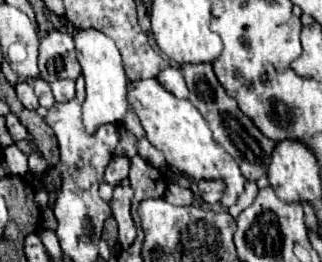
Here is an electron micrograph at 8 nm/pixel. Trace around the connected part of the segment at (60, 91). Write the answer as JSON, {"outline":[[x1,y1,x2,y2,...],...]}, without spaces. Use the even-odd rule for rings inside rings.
{"outline":[[56,80,50,84,56,102,68,102,74,98,74,80]]}

